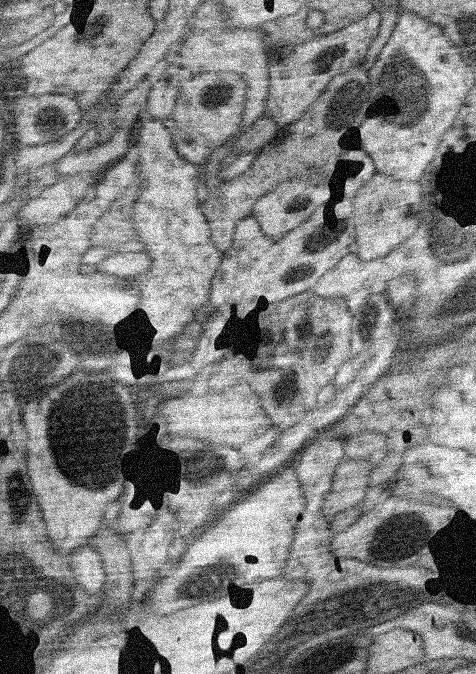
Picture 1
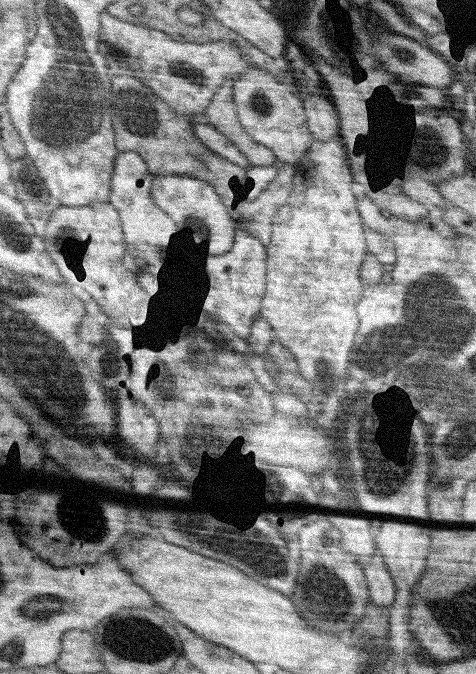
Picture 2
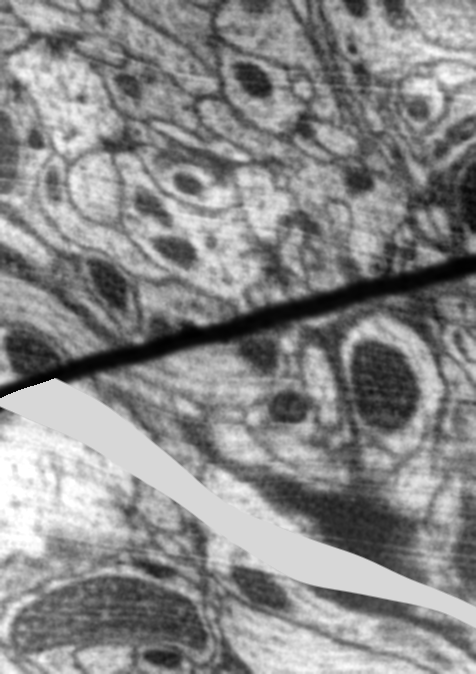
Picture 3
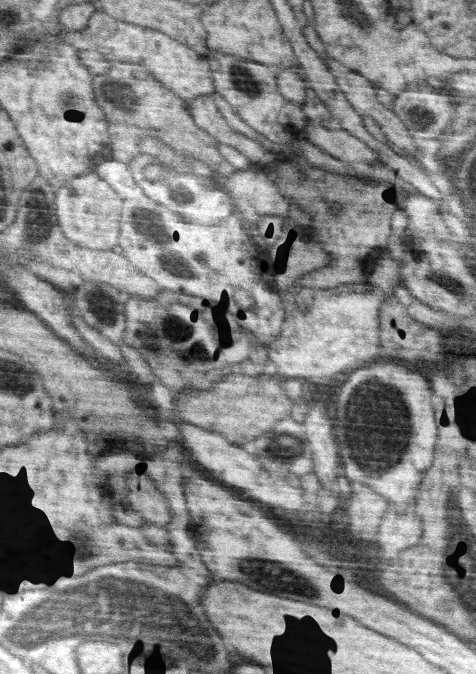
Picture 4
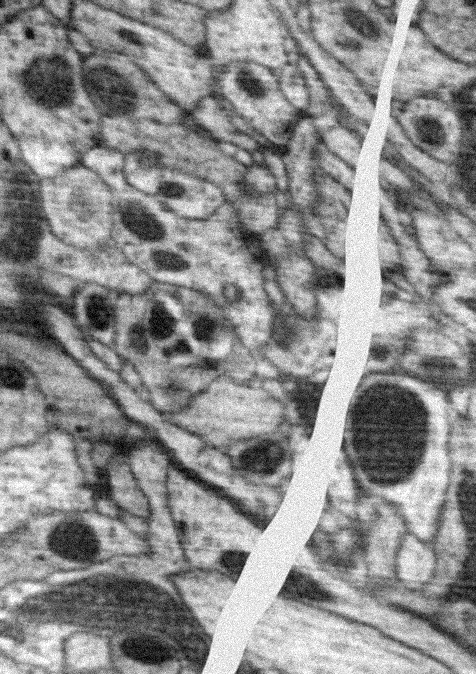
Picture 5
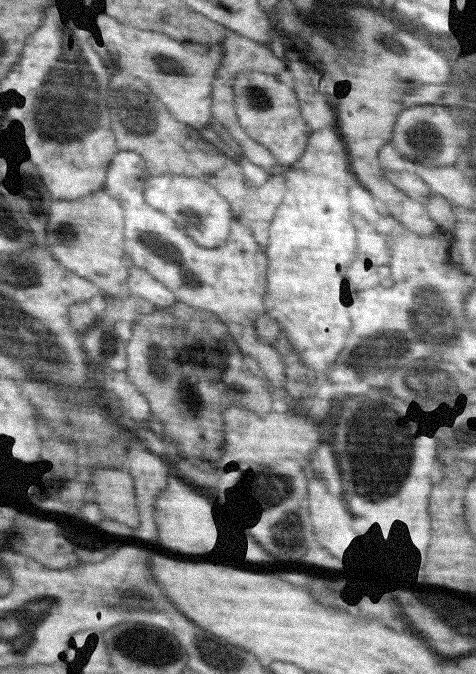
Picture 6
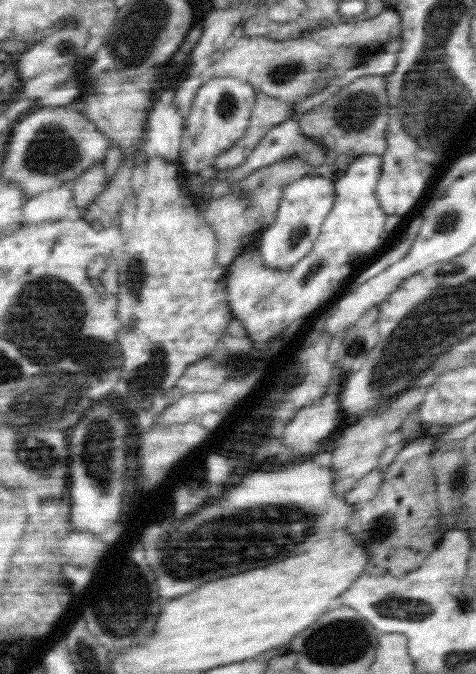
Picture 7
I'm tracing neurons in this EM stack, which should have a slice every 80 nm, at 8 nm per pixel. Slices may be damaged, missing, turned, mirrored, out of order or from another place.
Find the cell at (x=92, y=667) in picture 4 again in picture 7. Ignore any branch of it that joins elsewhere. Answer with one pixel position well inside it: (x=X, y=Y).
(x=391, y=661)

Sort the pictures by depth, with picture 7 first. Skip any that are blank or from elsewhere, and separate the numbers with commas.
7, 2, 6, 1, 5, 4, 3

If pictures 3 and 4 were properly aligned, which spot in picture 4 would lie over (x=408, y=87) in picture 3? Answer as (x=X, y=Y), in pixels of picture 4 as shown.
(x=407, y=90)

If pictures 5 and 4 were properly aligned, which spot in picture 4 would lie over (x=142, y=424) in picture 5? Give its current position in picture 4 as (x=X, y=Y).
(x=155, y=423)

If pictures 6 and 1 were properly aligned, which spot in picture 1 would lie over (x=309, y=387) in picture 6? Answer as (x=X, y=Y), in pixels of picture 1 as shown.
(x=166, y=373)

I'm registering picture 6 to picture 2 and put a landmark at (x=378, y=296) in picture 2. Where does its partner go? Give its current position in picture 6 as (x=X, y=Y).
(x=376, y=299)

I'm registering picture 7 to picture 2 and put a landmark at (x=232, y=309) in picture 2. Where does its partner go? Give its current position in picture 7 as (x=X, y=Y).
(x=261, y=326)

